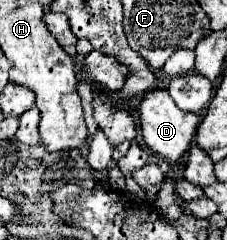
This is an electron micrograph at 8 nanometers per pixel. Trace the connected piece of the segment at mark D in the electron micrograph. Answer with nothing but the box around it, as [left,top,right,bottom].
[138,87,200,161]

